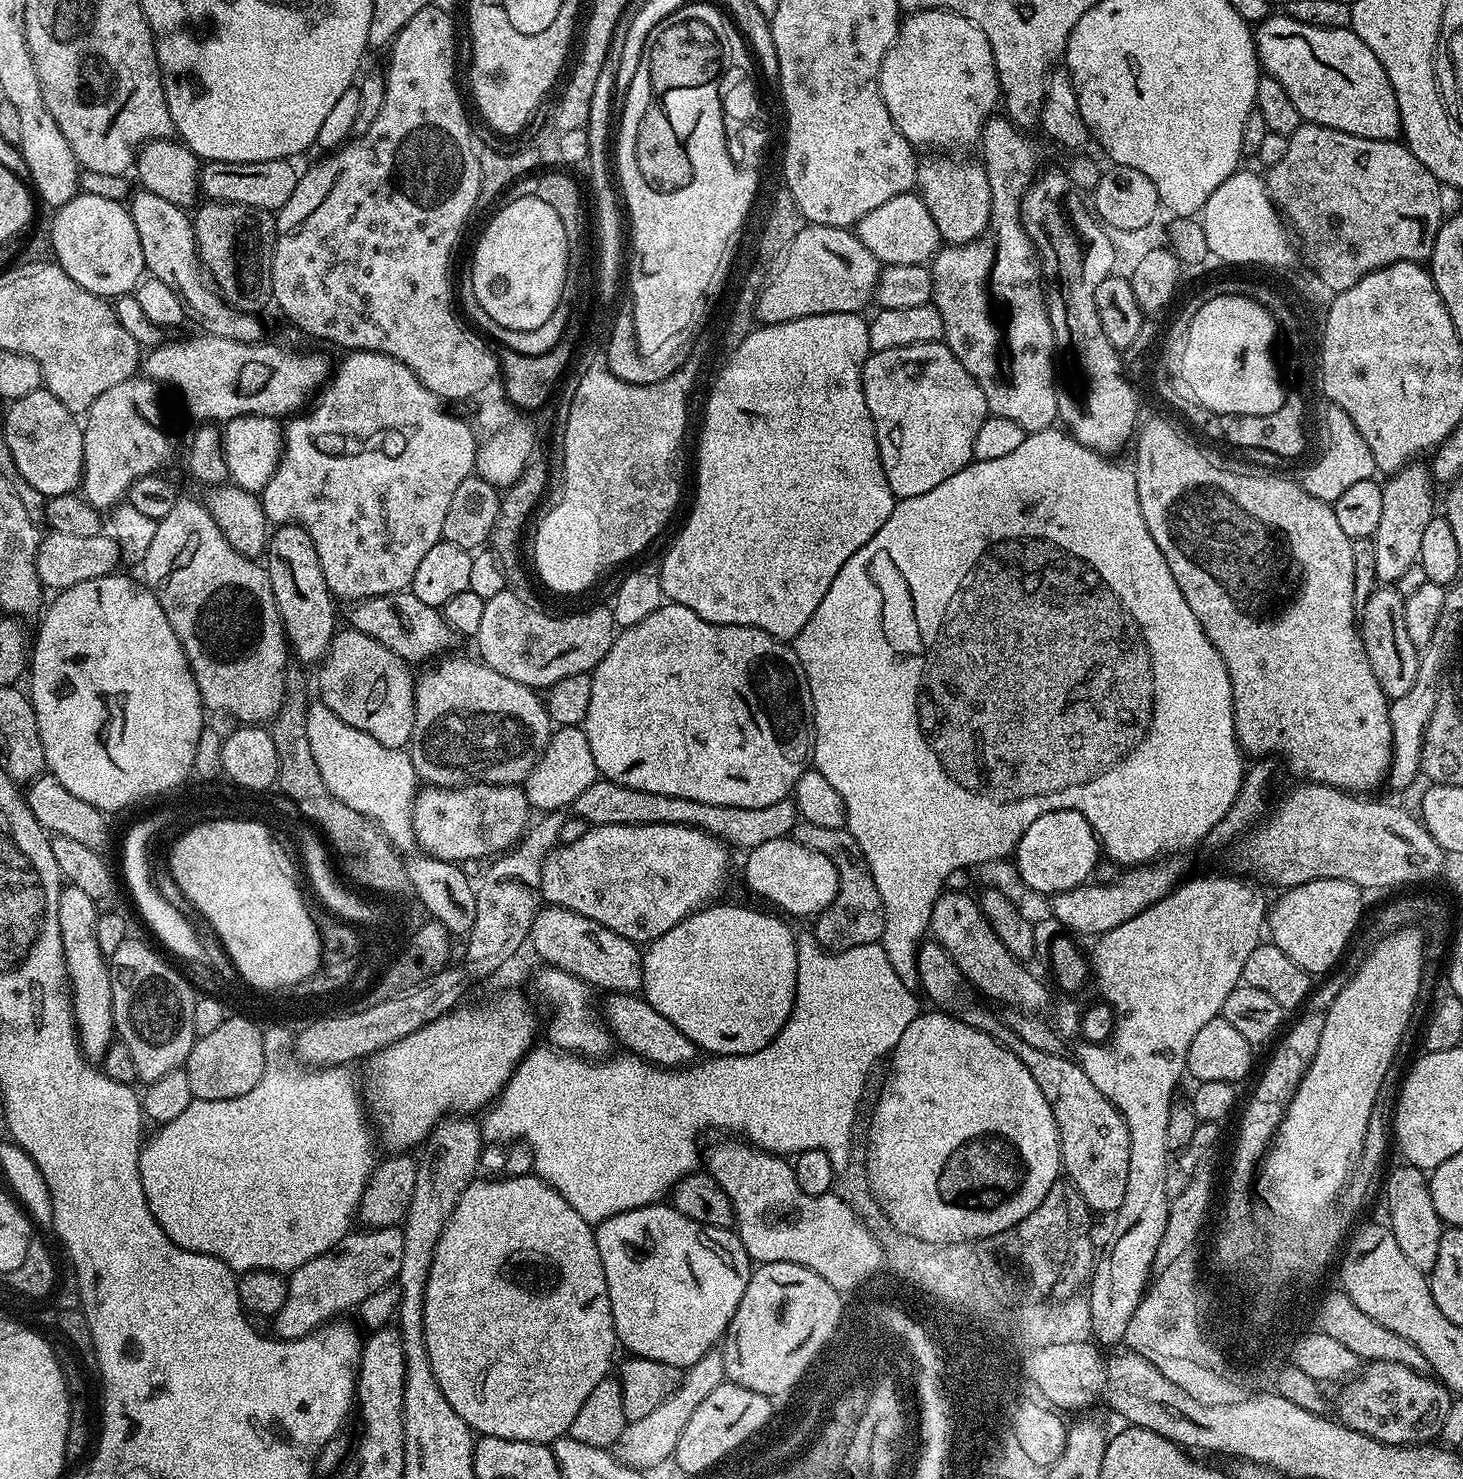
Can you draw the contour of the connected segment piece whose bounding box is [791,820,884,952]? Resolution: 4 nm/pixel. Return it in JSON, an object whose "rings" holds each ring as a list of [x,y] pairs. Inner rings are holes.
{"rings":[[[800,820],[792,828],[791,839],[810,850],[826,854],[826,858],[834,862],[834,870],[838,870],[838,894],[834,902],[826,906],[826,910],[814,920],[814,935],[821,948],[830,952],[841,952],[854,946],[877,943],[884,932],[882,898],[878,894],[878,886],[874,886],[874,878],[864,861],[862,850],[847,827],[814,826],[814,822]]]}

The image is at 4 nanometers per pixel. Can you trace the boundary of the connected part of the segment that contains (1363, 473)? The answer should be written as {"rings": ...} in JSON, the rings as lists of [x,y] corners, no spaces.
{"rings":[[[1335,406],[1327,409],[1324,416],[1324,432],[1328,435],[1328,449],[1304,472],[1302,483],[1305,490],[1314,498],[1334,502],[1342,498],[1342,493],[1349,486],[1363,480],[1371,480],[1377,475],[1378,469],[1374,462],[1374,454],[1370,454],[1370,446],[1366,446],[1366,438],[1358,434],[1358,426],[1350,422],[1350,414]]]}

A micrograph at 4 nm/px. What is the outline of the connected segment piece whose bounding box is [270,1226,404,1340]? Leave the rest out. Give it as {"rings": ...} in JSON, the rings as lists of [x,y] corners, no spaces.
{"rings":[[[369,1228],[349,1231],[335,1250],[322,1254],[302,1266],[298,1266],[287,1277],[288,1293],[282,1310],[271,1317],[270,1328],[282,1340],[297,1340],[311,1336],[324,1324],[335,1321],[339,1312],[347,1308],[359,1309],[360,1303],[370,1294],[389,1287],[402,1270],[404,1229]]]}

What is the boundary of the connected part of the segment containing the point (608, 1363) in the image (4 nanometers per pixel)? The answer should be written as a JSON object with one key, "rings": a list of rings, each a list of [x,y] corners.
{"rings":[[[535,1174],[527,1176],[505,1175],[503,1179],[483,1180],[483,1178],[480,1178],[473,1182],[462,1194],[462,1198],[458,1198],[458,1202],[442,1230],[442,1236],[438,1238],[438,1246],[434,1250],[434,1258],[430,1266],[430,1274],[426,1282],[426,1294],[424,1295],[424,1345],[426,1346],[426,1354],[430,1358],[430,1370],[438,1382],[442,1394],[446,1394],[446,1402],[450,1402],[450,1406],[454,1406],[454,1414],[458,1414],[458,1418],[462,1418],[462,1422],[466,1422],[473,1433],[480,1436],[493,1436],[499,1440],[517,1440],[518,1442],[530,1442],[531,1444],[551,1445],[571,1433],[574,1418],[578,1414],[578,1410],[582,1410],[582,1402],[586,1402],[586,1398],[590,1398],[590,1393],[594,1391],[594,1386],[598,1386],[598,1382],[609,1379],[611,1372],[608,1371],[612,1368],[612,1355],[615,1354],[616,1348],[618,1349],[614,1314],[610,1310],[610,1294],[606,1286],[606,1270],[602,1270],[602,1258],[598,1258],[598,1242],[596,1241],[593,1225],[584,1220],[582,1214],[578,1214],[578,1210],[574,1210],[574,1206],[570,1206],[570,1202],[566,1202],[566,1198],[562,1198],[562,1194],[558,1194],[558,1190],[554,1190],[539,1176]]]}

